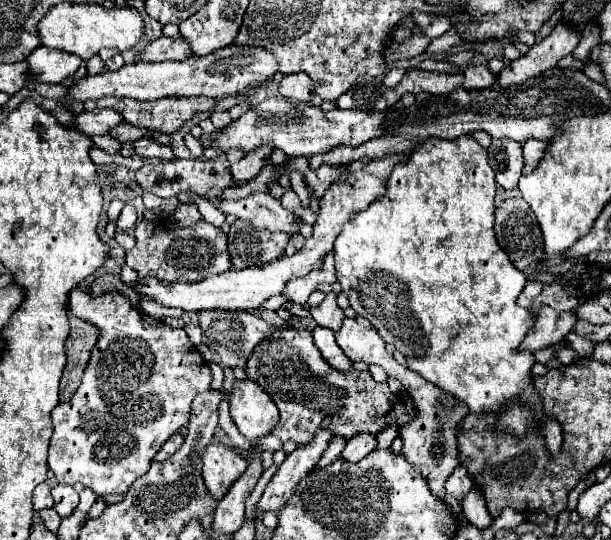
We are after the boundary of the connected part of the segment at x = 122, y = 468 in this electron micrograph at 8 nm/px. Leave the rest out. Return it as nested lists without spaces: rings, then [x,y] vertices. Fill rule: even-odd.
[[[75,287],[71,291],[69,311],[95,325],[99,329],[99,339],[91,349],[91,357],[77,391],[69,401],[59,403],[51,411],[53,435],[47,465],[63,485],[83,483],[99,497],[125,493],[137,477],[147,473],[151,459],[161,445],[189,421],[191,401],[195,395],[209,389],[211,371],[183,329],[173,329],[163,325],[159,319],[141,313],[119,291],[91,297],[89,289]]]

